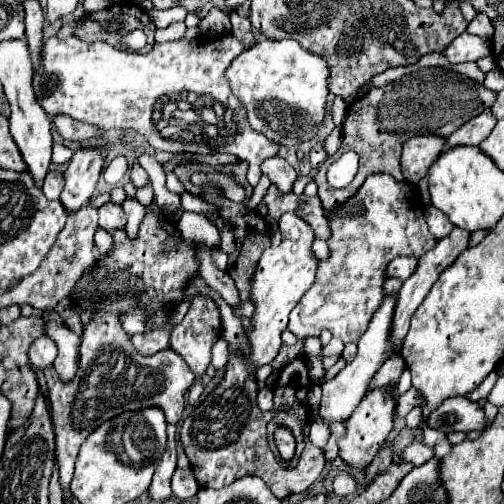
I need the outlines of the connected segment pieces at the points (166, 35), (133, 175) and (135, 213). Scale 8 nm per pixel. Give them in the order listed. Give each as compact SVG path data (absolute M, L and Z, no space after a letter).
M172 23L166 29L156 29L156 41L164 43L164 41L178 41L186 35L186 25L184 23Z
M134 163L132 167L134 167L134 169L130 169L130 181L132 181L132 185L134 185L136 189L146 187L146 185L150 183L150 179L148 179L146 171L144 171L144 169L142 169L138 163Z
M126 199L122 205L126 217L128 217L128 225L126 225L126 235L128 237L136 237L138 235L138 225L142 221L142 217L146 215L146 207L140 205L136 199Z

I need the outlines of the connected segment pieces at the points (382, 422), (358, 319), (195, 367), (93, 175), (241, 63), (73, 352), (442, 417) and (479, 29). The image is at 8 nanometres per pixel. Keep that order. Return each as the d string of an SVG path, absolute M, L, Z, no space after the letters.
M382 387L382 389L374 389L370 391L354 409L354 413L344 421L346 433L344 437L340 437L338 441L338 455L356 469L364 469L380 451L380 447L384 445L388 433L392 431L392 419L394 419L394 407L396 407L396 399L390 397L390 391L394 387Z
M370 175L358 193L334 213L326 213L326 219L330 221L330 255L326 261L318 261L314 285L292 309L288 331L306 339L328 329L344 343L356 343L386 297L386 265L398 255L422 257L436 245L436 239L428 231L416 187L396 183L390 175Z
M196 295L184 321L174 327L170 347L188 363L196 375L204 375L210 365L210 351L220 337L222 321L216 303L210 297Z
M78 149L68 169L64 171L64 191L60 193L60 201L68 213L78 211L84 203L90 201L102 167L106 163L106 149Z
M262 39L258 41L252 49L244 51L238 55L232 65L226 71L226 77L230 81L230 87L234 95L242 101L242 105L248 111L248 121L254 131L266 135L268 139L292 147L304 141L310 141L316 137L318 127L324 123L326 117L326 99L328 99L328 77L330 69L326 61L320 55L314 55L298 45L294 39L282 39L282 41L272 41L272 39Z
M54 309L44 311L42 319L48 325L46 335L58 347L58 357L54 359L54 369L58 371L58 375L64 381L70 381L74 377L76 369L78 369L78 345L80 345L80 337L64 325L62 317Z
M452 397L452 399L446 399L436 411L432 411L432 415L426 423L444 433L450 433L452 429L464 431L464 433L466 431L484 431L486 413L478 403L474 403L466 397Z
M478 13L478 15L476 15L476 17L469 22L466 31L470 34L474 34L485 39L490 39L494 29L492 29L492 23L490 23L490 19L488 19L486 15Z

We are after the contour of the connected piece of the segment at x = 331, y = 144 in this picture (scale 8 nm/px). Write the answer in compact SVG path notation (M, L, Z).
M336 127L330 137L327 137L325 140L325 150L329 156L334 155L337 150L340 148L342 141L342 127Z

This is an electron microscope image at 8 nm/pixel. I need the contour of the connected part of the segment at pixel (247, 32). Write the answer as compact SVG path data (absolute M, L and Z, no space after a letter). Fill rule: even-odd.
M238 13L230 15L232 19L232 33L246 45L254 45L254 35L252 35L252 25L246 17L240 17Z

